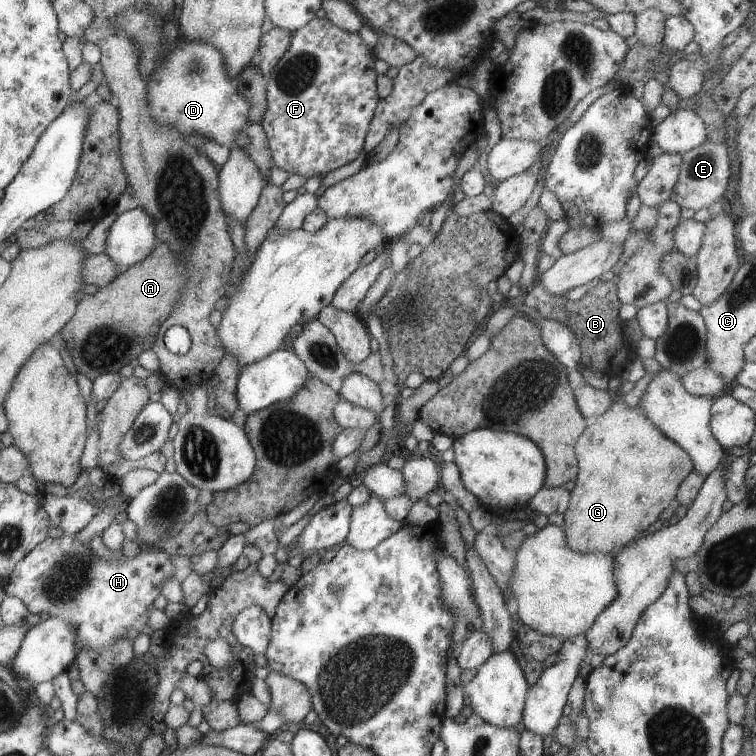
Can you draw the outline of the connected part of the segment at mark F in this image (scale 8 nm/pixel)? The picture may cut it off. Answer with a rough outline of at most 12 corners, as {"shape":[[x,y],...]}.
{"shape":[[313,17],[266,77],[274,166],[325,177],[379,102],[359,34]]}

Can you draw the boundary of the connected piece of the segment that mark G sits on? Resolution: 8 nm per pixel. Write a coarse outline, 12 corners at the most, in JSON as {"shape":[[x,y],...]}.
{"shape":[[613,401],[577,437],[560,529],[603,552],[658,524],[689,454]]}

